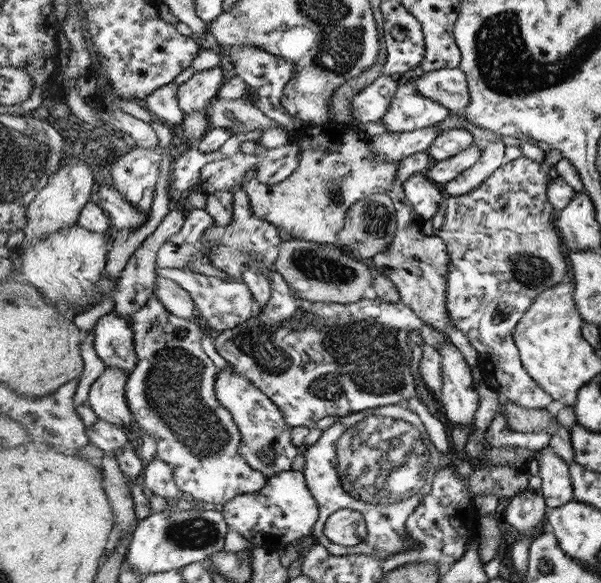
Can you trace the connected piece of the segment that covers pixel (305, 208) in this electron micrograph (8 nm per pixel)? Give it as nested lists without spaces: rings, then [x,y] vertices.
[[[334,118],[328,123],[305,123],[298,132],[291,134],[290,141],[300,145],[302,154],[300,164],[286,180],[275,185],[264,184],[256,177],[255,170],[251,170],[245,174],[240,187],[247,191],[255,216],[279,229],[284,228],[284,232],[288,232],[293,239],[337,244],[339,232],[343,230],[347,212],[352,206],[367,196],[392,191],[401,160],[379,160],[379,156],[375,156],[371,138],[364,136],[356,126],[348,126]]]

